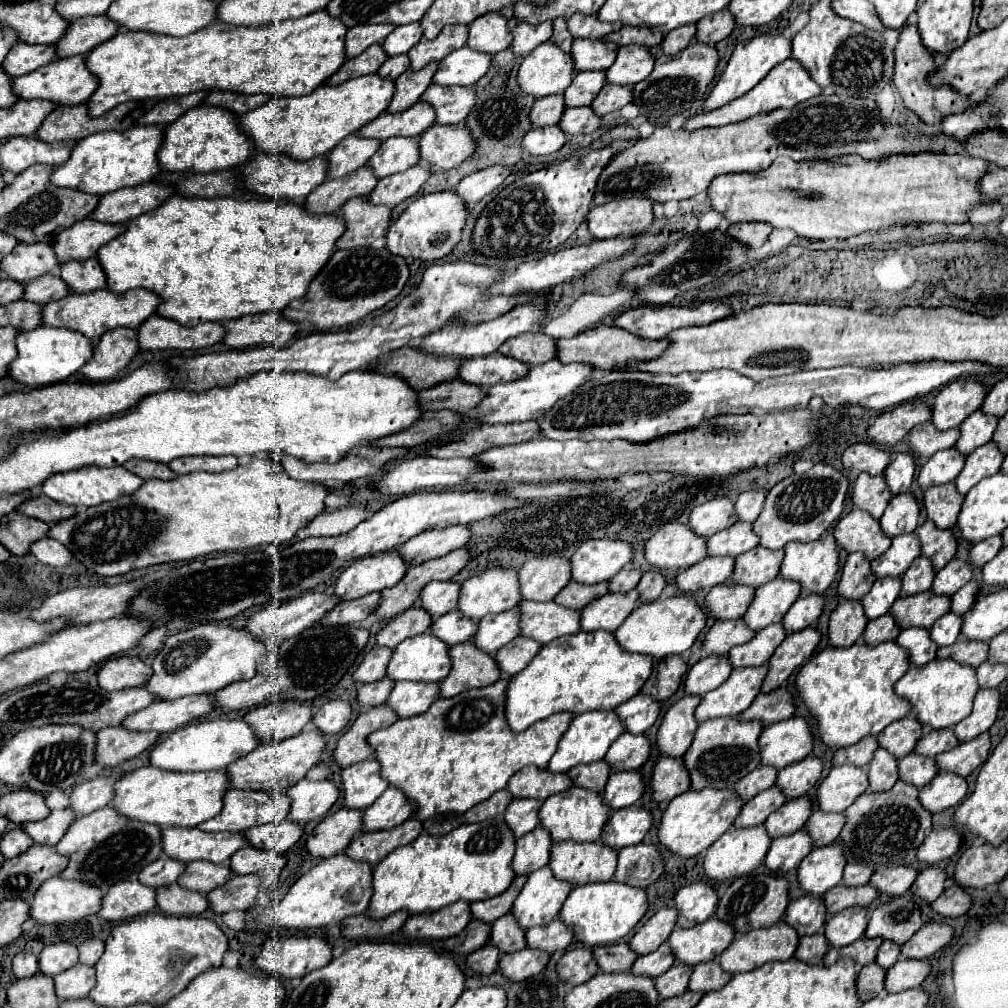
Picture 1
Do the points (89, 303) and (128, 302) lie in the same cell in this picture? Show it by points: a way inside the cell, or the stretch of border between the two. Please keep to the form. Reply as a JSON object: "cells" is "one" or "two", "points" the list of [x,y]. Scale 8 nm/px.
{"cells":"one","points":[[108,305]]}

